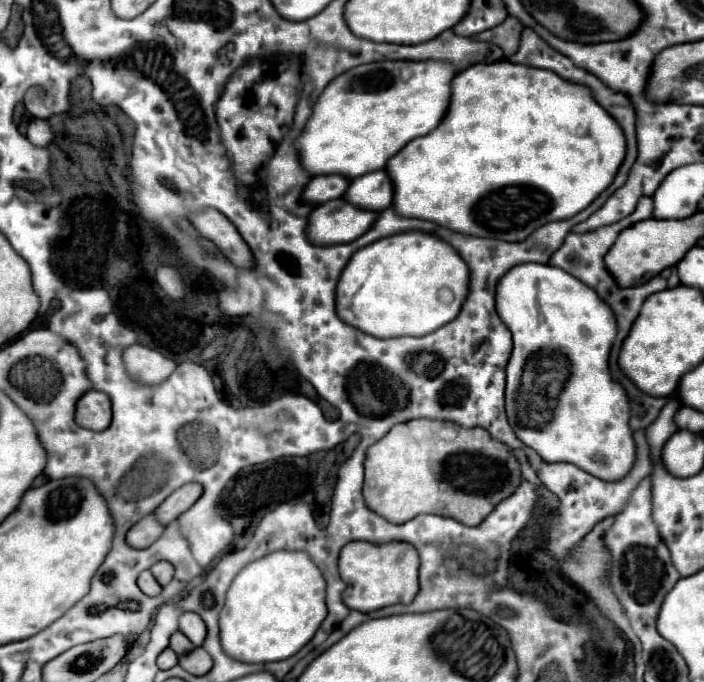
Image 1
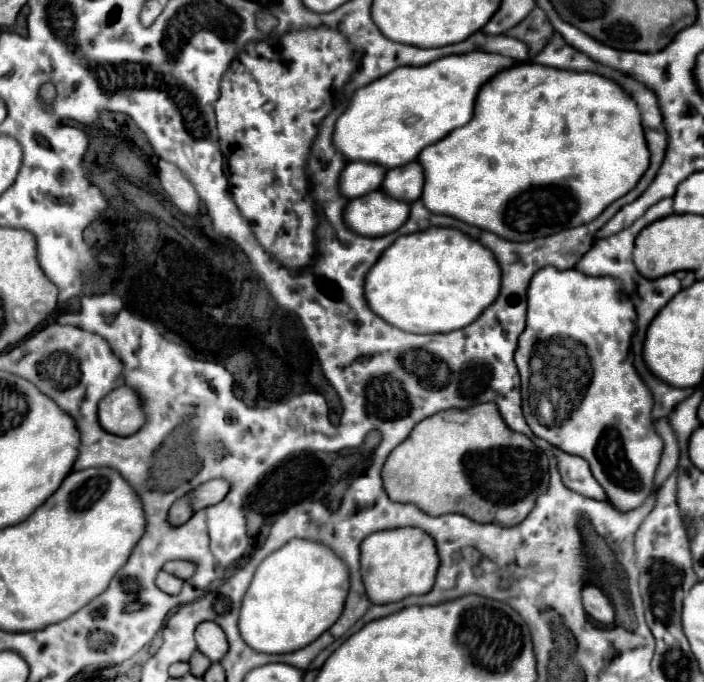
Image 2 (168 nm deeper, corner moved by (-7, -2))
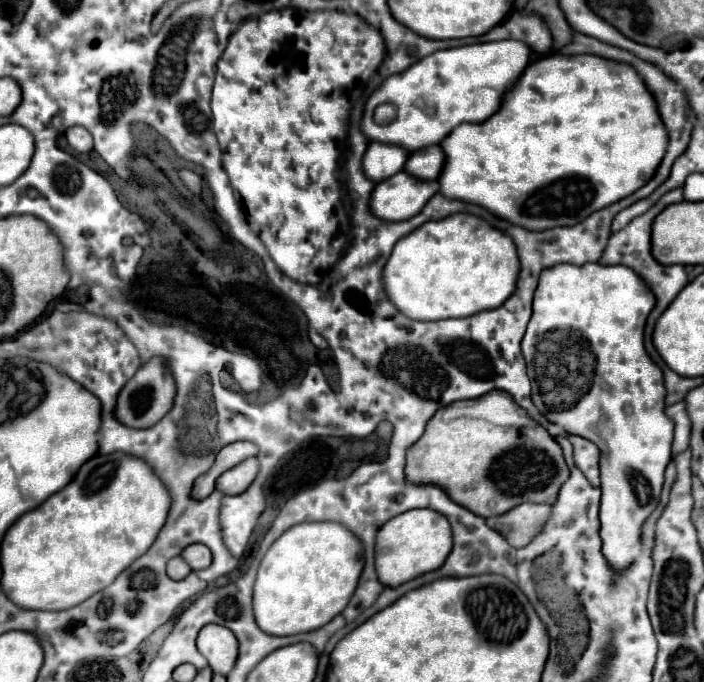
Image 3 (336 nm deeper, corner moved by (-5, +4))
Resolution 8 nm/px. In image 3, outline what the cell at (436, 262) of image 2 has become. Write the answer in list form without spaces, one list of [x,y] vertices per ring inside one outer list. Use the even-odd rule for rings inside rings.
[[[471,214],[425,222],[403,236],[383,266],[381,282],[391,304],[411,320],[463,318],[501,306],[513,292],[519,260],[513,240]]]

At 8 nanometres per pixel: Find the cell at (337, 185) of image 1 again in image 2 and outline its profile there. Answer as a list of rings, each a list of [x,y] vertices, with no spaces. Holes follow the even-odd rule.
[[[347,164],[341,172],[341,194],[345,198],[359,198],[367,192],[379,190],[385,178],[385,168],[373,168],[373,164]]]

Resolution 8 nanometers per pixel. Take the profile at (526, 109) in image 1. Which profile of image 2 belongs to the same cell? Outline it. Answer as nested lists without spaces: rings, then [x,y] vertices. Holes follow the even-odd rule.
[[[517,64],[495,78],[491,78],[479,92],[477,104],[475,104],[475,116],[469,124],[453,130],[443,140],[435,142],[433,146],[427,146],[419,154],[419,164],[425,170],[425,188],[423,188],[423,204],[435,212],[435,214],[447,214],[455,216],[467,224],[475,224],[483,230],[489,230],[505,240],[533,240],[539,236],[549,236],[559,232],[561,228],[575,228],[581,224],[587,224],[589,220],[595,220],[611,202],[625,196],[629,190],[637,186],[645,170],[649,168],[649,148],[645,144],[645,132],[641,124],[641,112],[637,108],[637,102],[627,96],[627,92],[615,82],[605,80],[605,76],[597,76],[595,72],[561,72],[557,68],[545,68],[541,64]]]

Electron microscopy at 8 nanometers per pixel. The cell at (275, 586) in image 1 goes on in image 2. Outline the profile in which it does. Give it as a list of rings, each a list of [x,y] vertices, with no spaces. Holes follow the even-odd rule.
[[[293,538],[267,556],[243,598],[239,630],[257,652],[283,654],[299,650],[329,630],[343,612],[349,592],[349,568],[323,542]]]

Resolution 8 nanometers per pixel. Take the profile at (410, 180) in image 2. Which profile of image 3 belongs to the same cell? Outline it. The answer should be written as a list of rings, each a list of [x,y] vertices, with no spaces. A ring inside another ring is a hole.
[[[429,146],[429,148],[417,150],[415,154],[409,156],[403,172],[411,174],[417,180],[437,180],[441,168],[443,168],[441,148],[439,146]]]

